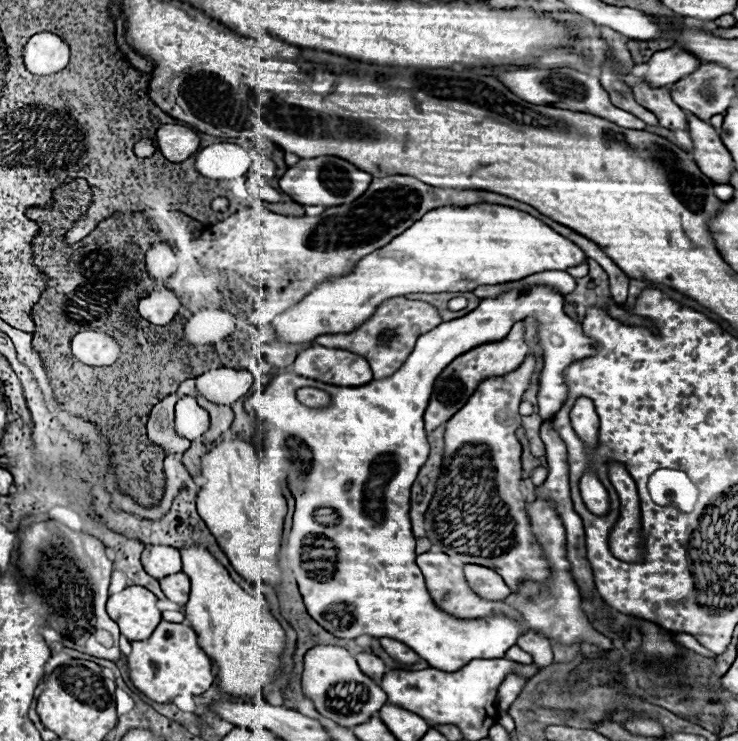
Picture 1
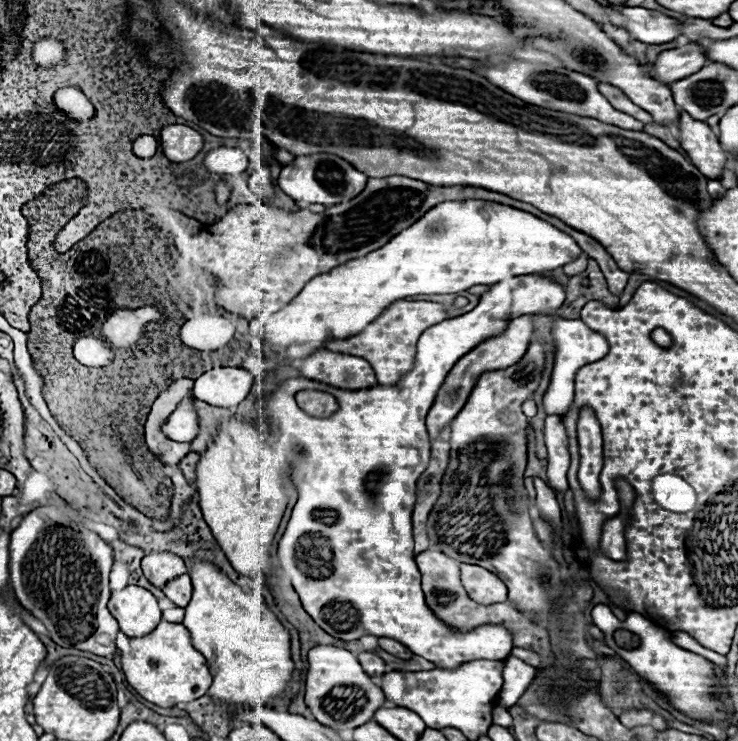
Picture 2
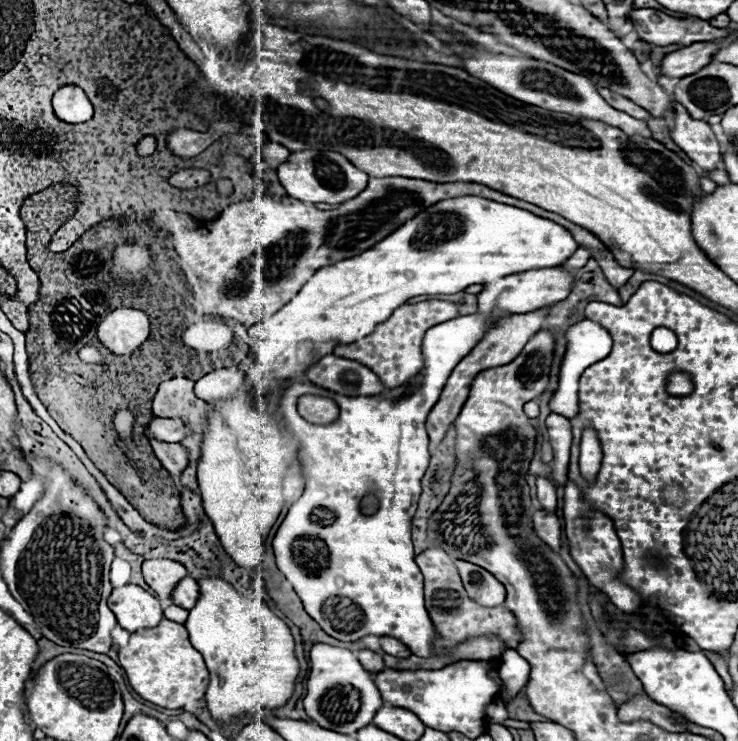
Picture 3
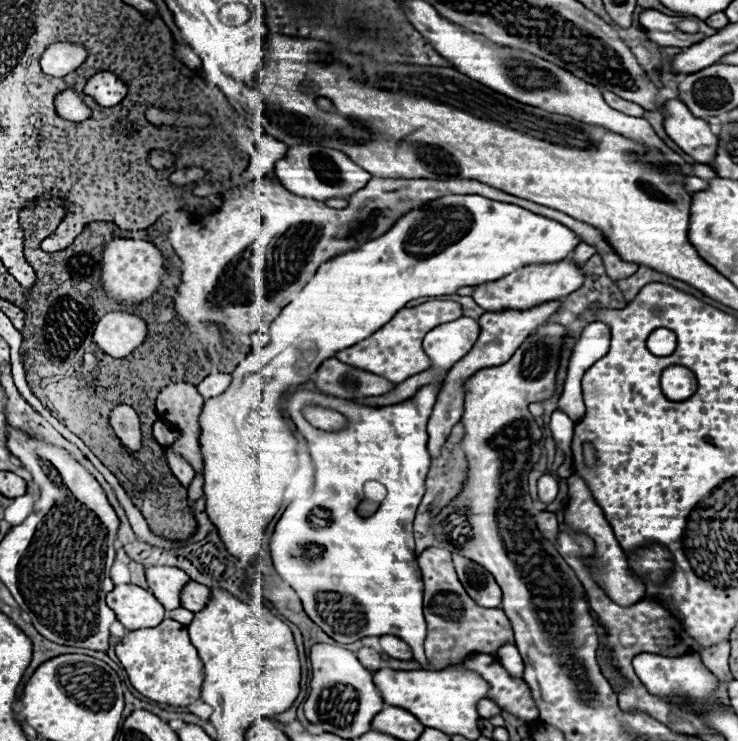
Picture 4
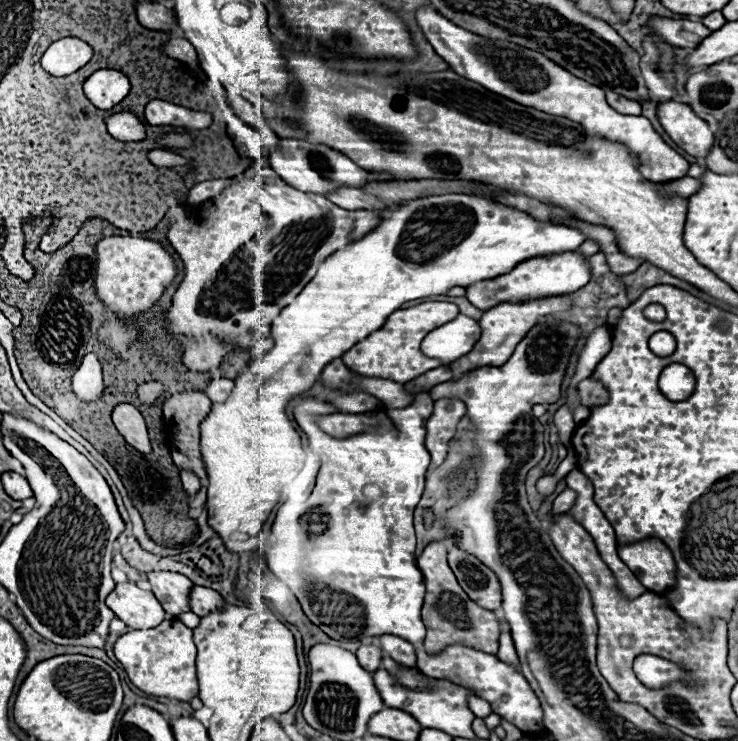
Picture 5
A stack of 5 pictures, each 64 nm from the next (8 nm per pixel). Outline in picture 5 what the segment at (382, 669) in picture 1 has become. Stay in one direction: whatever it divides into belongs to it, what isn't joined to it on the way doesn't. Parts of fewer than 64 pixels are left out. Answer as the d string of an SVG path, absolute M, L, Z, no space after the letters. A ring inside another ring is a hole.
M360 646L356 652L356 658L360 662L360 666L368 672L376 672L380 668L380 660L382 660L382 650L376 646Z

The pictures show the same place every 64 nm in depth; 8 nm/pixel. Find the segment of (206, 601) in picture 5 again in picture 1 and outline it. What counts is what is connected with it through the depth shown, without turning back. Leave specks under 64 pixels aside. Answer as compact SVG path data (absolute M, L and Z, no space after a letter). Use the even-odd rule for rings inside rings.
M182 572L182 574L172 574L172 576L166 576L162 582L162 592L166 594L168 600L176 602L178 606L184 606L188 602L188 594L190 594L190 580L188 576Z

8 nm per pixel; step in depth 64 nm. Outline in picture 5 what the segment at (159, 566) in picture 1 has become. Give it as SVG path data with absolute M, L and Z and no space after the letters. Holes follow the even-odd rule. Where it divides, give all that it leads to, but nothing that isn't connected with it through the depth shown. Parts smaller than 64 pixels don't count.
M158 570L158 572L150 572L148 580L152 586L152 592L156 594L156 598L160 600L160 604L168 614L178 616L190 610L188 594L194 584L184 574Z

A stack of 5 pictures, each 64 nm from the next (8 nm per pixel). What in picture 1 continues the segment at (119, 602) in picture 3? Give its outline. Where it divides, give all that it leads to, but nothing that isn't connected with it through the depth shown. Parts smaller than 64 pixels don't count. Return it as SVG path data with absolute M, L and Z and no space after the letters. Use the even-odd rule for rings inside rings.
M128 586L108 598L106 610L110 618L118 622L120 634L134 642L148 638L148 634L152 634L160 624L162 616L156 602L158 598L150 590L142 586Z

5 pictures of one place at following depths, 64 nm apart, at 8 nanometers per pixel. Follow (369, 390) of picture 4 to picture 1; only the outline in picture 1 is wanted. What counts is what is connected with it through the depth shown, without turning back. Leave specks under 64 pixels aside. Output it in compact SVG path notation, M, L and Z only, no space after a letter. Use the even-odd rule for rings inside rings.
M318 344L298 354L292 364L292 370L304 378L312 378L334 386L354 388L366 386L374 380L370 364L362 356L344 350L324 348Z

